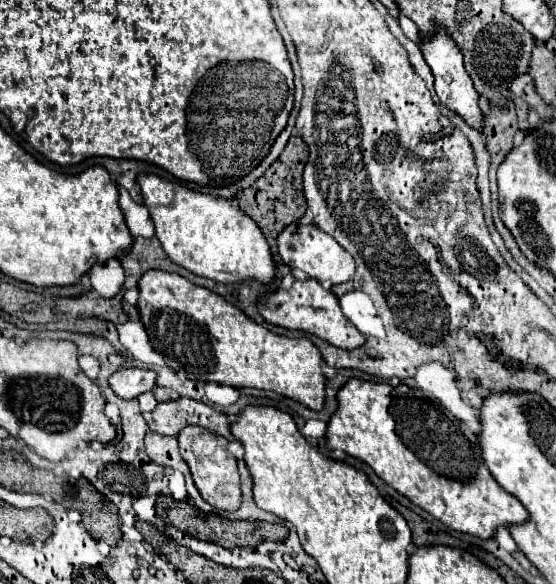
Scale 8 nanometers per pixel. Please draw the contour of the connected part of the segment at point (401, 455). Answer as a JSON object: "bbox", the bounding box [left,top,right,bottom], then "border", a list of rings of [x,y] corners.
{"bbox":[327,379,529,539],"border":[[[349,379],[347,385],[339,391],[339,409],[327,423],[327,447],[341,449],[347,455],[365,461],[375,471],[375,475],[391,485],[397,493],[405,495],[413,505],[425,509],[443,525],[455,531],[479,539],[493,539],[499,527],[517,525],[529,519],[527,509],[487,471],[487,465],[479,455],[477,435],[473,431],[469,433],[469,427],[455,419],[451,411],[427,399],[421,389],[413,389],[409,385],[399,385],[393,389],[387,383]]]}

